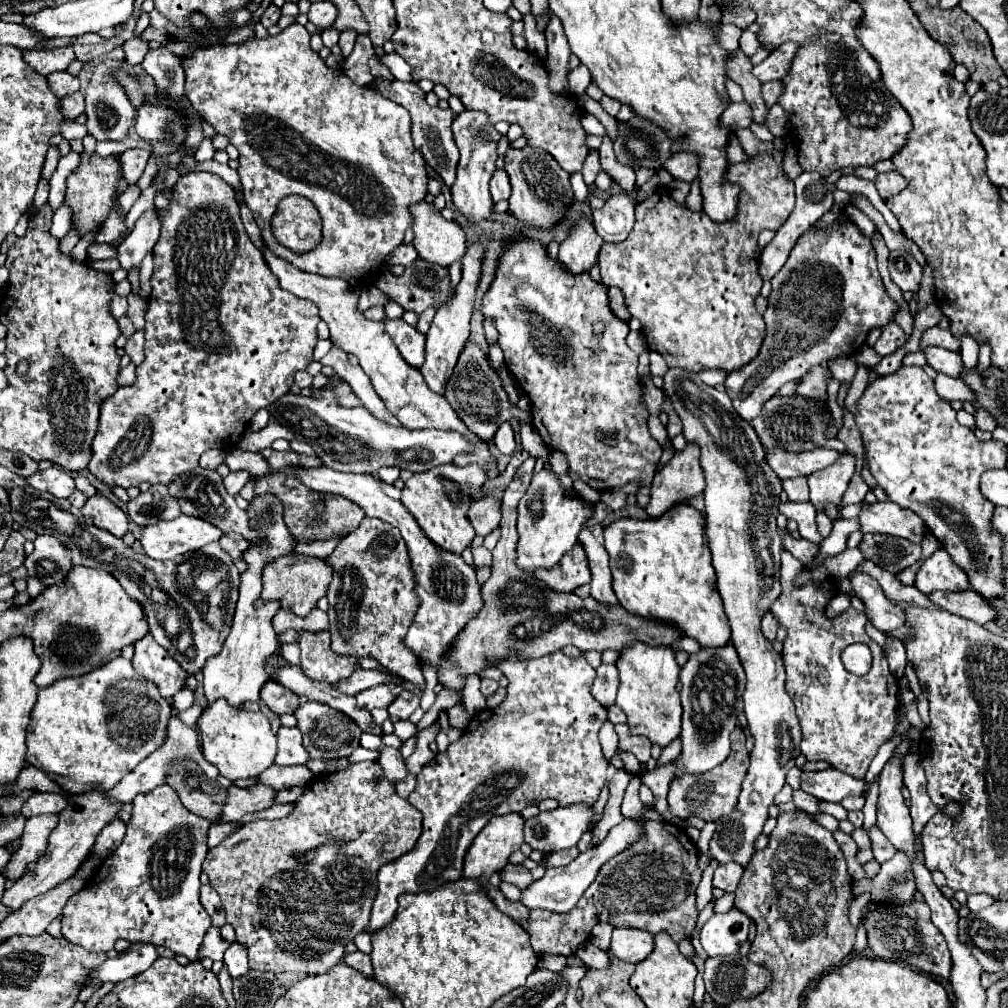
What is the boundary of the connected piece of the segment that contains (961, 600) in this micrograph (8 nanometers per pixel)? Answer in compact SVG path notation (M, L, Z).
M933 591L929 593L929 601L937 607L947 609L949 613L961 615L965 619L971 619L979 625L985 625L987 621L997 617L997 611L975 591L957 591L957 593L943 593L943 591Z

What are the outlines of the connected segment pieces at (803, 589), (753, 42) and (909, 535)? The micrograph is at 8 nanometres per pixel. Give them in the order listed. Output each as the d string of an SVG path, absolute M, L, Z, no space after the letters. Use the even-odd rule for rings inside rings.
M783 549L781 551L781 595L769 607L769 611L773 613L777 623L787 629L787 639L783 641L781 657L783 657L785 673L787 673L785 687L797 707L797 717L799 717L801 729L803 729L801 753L807 757L807 761L823 759L843 773L851 773L853 777L865 777L869 763L877 755L877 749L885 741L889 741L889 737L895 733L895 715L897 715L897 707L899 707L899 699L897 699L899 683L889 683L895 679L889 671L887 659L881 649L871 649L873 667L869 673L857 677L845 669L845 665L841 661L843 649L853 643L871 643L865 630L867 617L863 612L850 607L835 618L829 619L825 615L825 609L827 609L827 603L839 593L839 589L833 587L831 579L827 579L827 581L811 579L805 585L797 587L795 577L805 571L807 571L807 567L797 557L793 557L789 551Z
M745 29L743 35L739 39L740 49L745 51L745 55L753 55L757 49L759 49L759 41L755 39L755 33Z
M865 503L859 511L859 525L863 533L887 533L905 537L913 543L921 543L925 535L925 523L911 509L903 509L897 503Z

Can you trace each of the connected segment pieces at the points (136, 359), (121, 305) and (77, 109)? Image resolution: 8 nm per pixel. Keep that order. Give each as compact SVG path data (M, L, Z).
M135 331L133 337L127 339L127 345L125 345L125 353L129 355L131 363L133 365L139 365L143 361L143 331Z
M115 295L115 299L111 299L111 315L113 315L115 319L127 315L127 299Z
M73 93L73 95L65 97L65 99L61 99L61 113L65 117L71 117L71 119L79 117L81 113L85 113L85 99L83 99L83 95L81 93Z

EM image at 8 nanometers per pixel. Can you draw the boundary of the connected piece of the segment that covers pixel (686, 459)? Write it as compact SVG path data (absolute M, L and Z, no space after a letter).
M687 443L687 447L675 453L673 459L655 475L647 513L649 517L659 517L671 505L701 495L703 489L705 477L701 467L701 449L697 443Z

